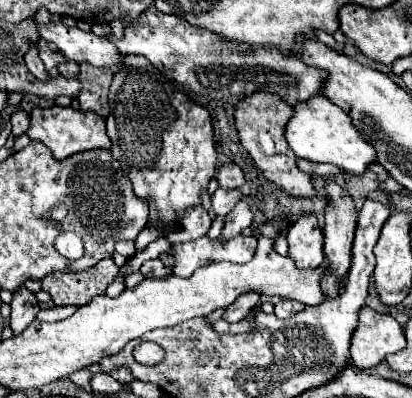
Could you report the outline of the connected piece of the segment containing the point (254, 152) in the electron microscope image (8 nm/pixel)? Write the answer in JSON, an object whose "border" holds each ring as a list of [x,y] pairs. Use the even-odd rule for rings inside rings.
{"border":[[[256,92],[248,98],[242,98],[234,110],[234,120],[236,120],[236,128],[238,128],[238,136],[242,146],[246,148],[246,152],[252,156],[252,160],[256,162],[256,166],[260,168],[260,172],[274,182],[276,186],[280,186],[282,190],[286,190],[288,194],[294,196],[314,196],[314,186],[308,174],[304,174],[298,166],[296,166],[296,156],[290,150],[288,142],[284,140],[284,128],[286,122],[292,114],[292,106],[288,106],[286,102],[282,102],[282,98],[278,98],[278,94],[268,94],[268,92]]]}

